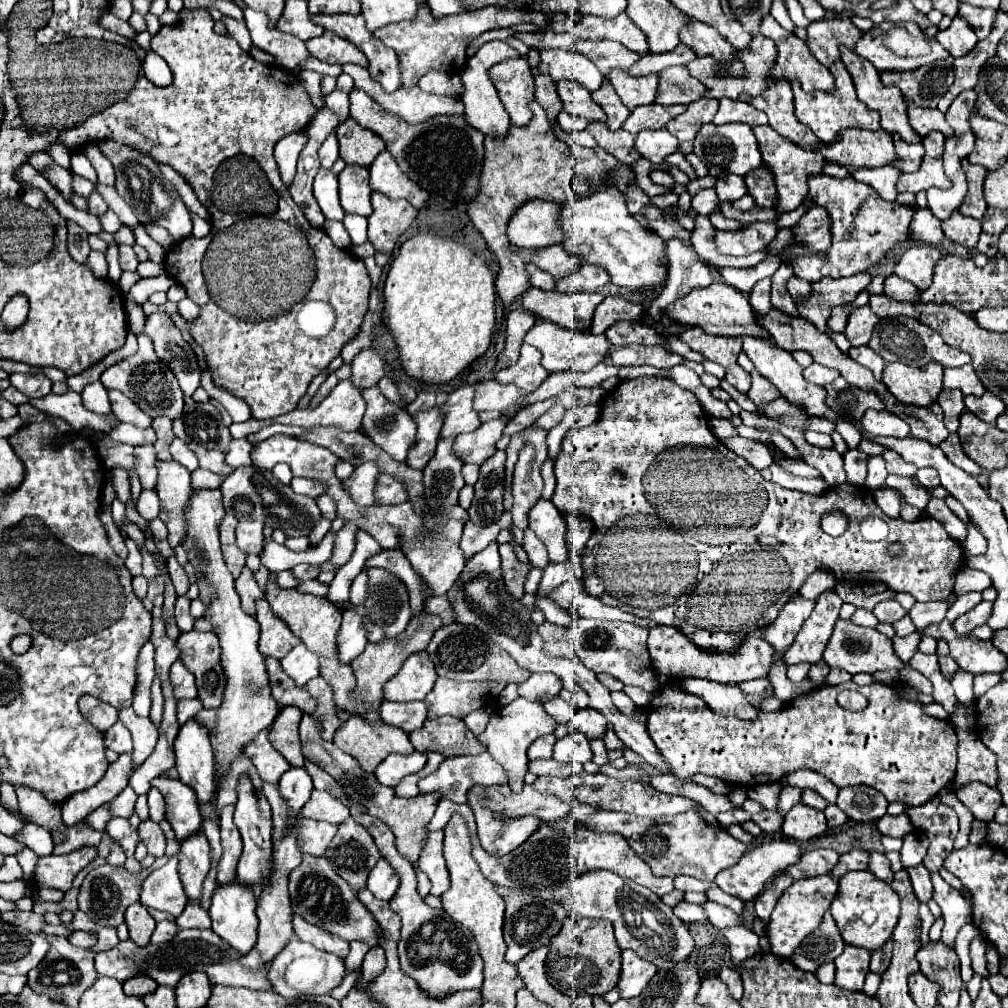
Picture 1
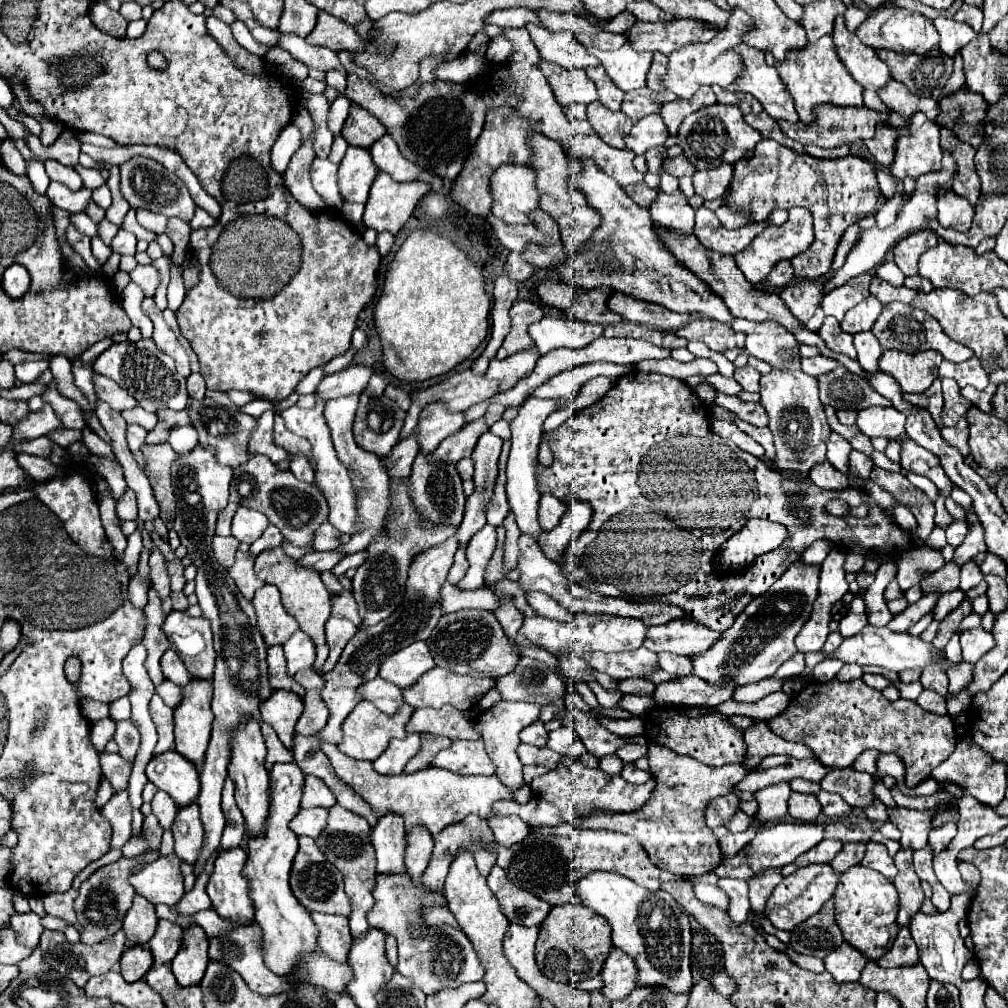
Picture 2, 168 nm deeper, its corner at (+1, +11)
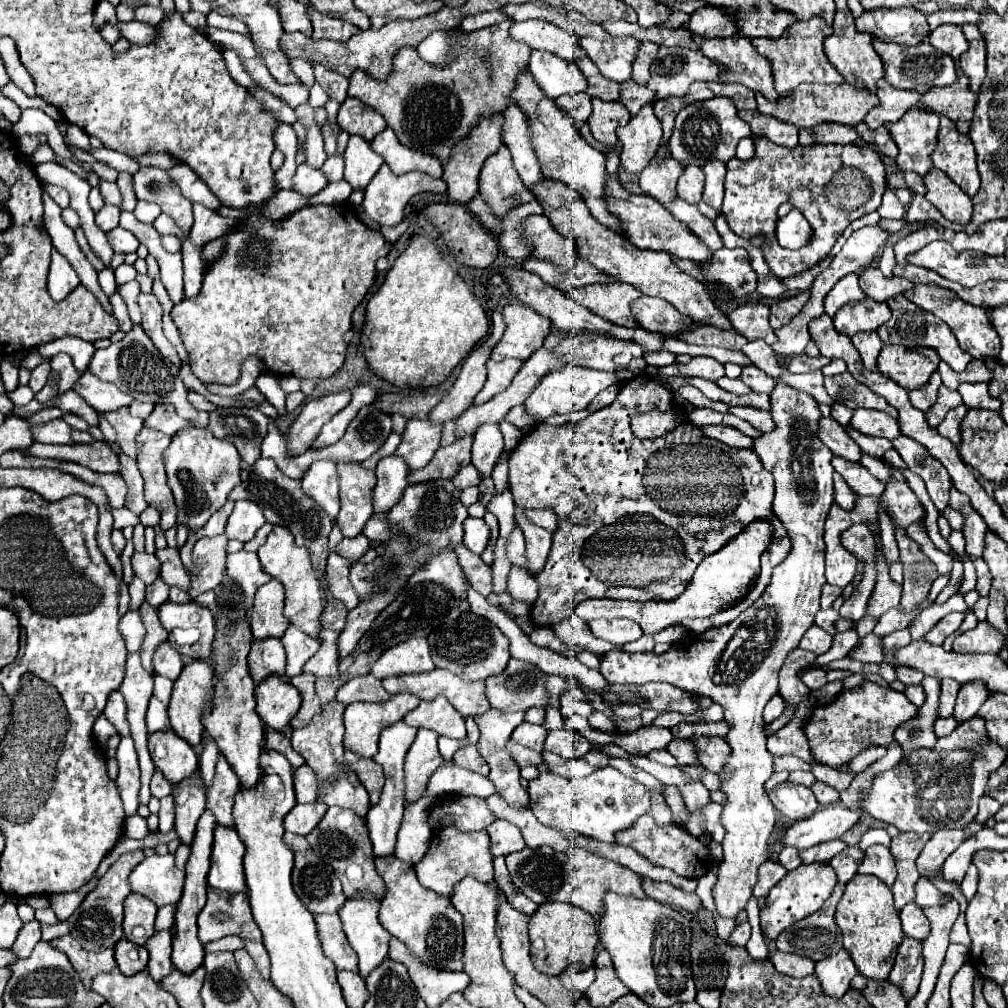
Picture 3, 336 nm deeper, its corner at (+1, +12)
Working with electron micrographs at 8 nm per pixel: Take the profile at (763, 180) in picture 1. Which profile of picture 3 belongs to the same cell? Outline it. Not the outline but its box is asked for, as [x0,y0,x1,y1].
[723,137,887,277]

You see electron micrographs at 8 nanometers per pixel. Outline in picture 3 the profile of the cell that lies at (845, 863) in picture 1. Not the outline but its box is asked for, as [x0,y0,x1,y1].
[829,847,863,885]

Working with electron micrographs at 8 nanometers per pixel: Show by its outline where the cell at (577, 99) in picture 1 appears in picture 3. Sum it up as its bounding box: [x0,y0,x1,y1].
[529,51,587,99]

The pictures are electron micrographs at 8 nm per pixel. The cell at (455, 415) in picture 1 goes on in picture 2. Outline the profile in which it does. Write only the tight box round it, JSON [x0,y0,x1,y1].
[415,402,465,452]

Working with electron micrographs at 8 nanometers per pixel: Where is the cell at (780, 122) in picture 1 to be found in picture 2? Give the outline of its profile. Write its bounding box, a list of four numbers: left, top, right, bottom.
[729,44,799,122]

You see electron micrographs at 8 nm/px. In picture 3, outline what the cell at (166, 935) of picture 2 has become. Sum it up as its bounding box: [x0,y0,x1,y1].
[145,931,173,983]

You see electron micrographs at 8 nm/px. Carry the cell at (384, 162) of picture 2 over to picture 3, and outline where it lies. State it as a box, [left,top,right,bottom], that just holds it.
[371,127,443,179]

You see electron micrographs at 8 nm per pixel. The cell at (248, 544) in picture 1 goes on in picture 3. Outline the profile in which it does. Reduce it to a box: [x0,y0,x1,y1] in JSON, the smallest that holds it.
[225,501,265,541]

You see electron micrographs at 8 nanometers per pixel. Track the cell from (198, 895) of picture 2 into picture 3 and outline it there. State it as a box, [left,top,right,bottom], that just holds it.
[155,905,175,929]

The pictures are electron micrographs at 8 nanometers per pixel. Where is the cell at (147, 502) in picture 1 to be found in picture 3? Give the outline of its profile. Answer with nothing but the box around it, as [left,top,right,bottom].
[139,507,159,527]

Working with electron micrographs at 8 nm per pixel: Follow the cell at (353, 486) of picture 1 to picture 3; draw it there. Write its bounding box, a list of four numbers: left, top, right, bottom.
[301,461,339,519]

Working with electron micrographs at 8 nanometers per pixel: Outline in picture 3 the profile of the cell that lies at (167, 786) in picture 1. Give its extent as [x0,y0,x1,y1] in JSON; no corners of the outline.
[149,729,199,785]

